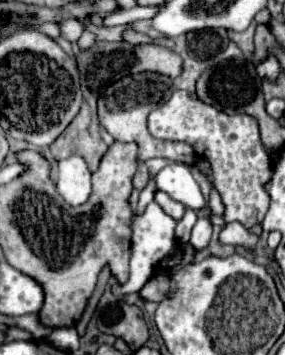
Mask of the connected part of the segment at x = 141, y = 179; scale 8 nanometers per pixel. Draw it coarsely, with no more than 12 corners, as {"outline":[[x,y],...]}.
{"outline":[[138,162],[134,186],[138,192],[146,188],[148,174],[146,164]]}

